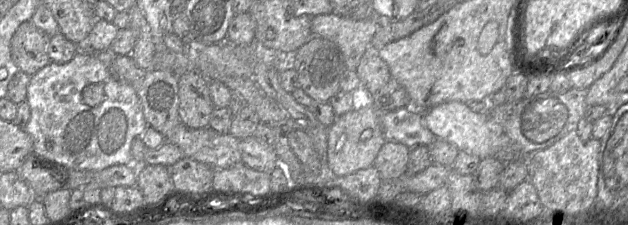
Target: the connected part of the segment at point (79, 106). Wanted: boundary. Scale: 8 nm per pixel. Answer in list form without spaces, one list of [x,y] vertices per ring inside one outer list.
[[[77,52],[65,64],[50,62],[31,76],[26,101],[31,116],[25,131],[33,142],[33,155],[65,169],[99,172],[113,165],[132,165],[131,145],[148,127],[137,93],[113,78],[95,54]]]

